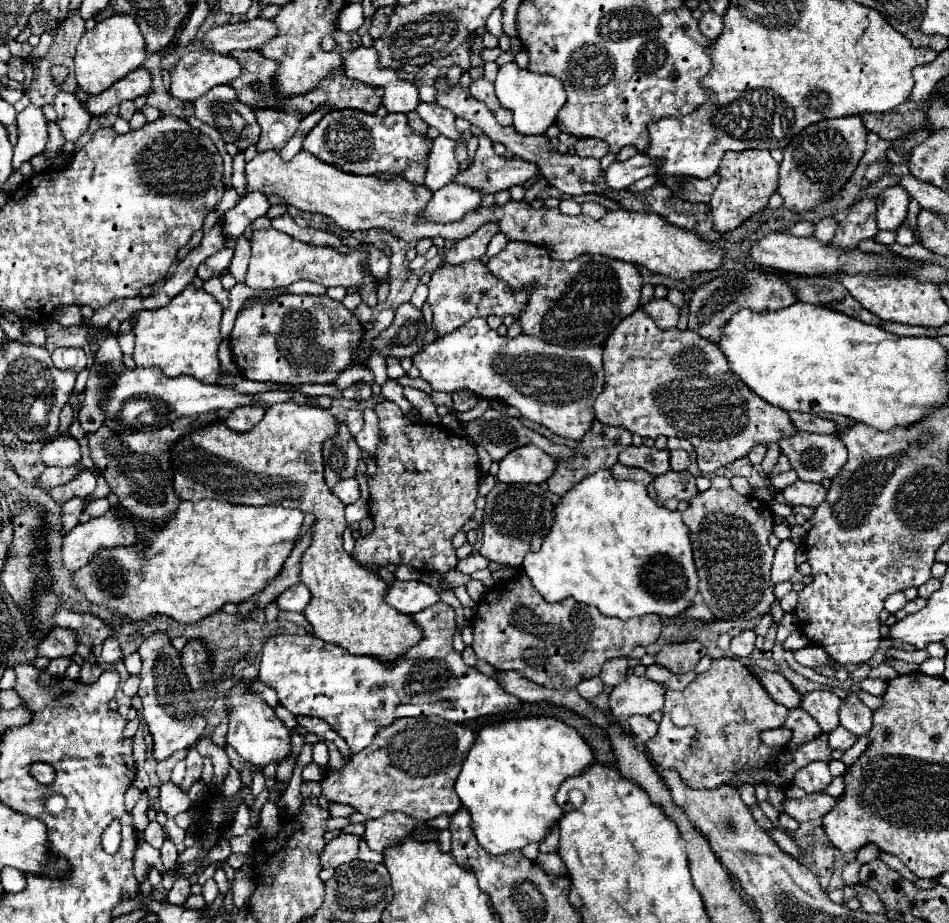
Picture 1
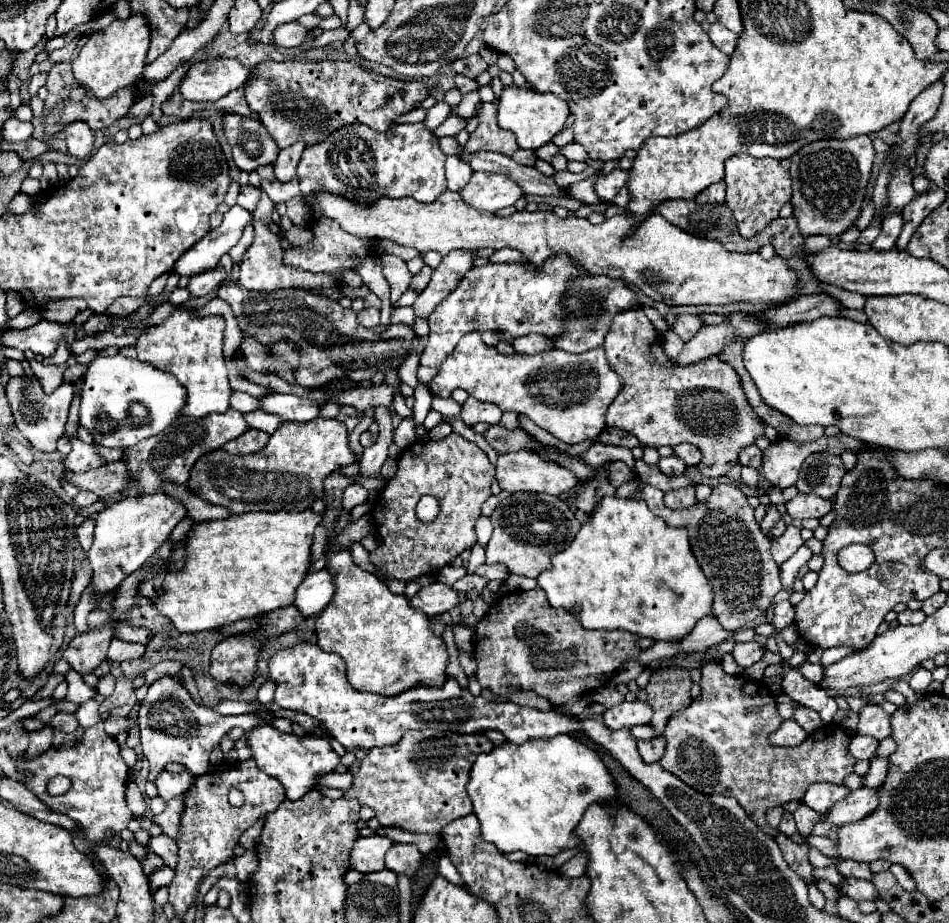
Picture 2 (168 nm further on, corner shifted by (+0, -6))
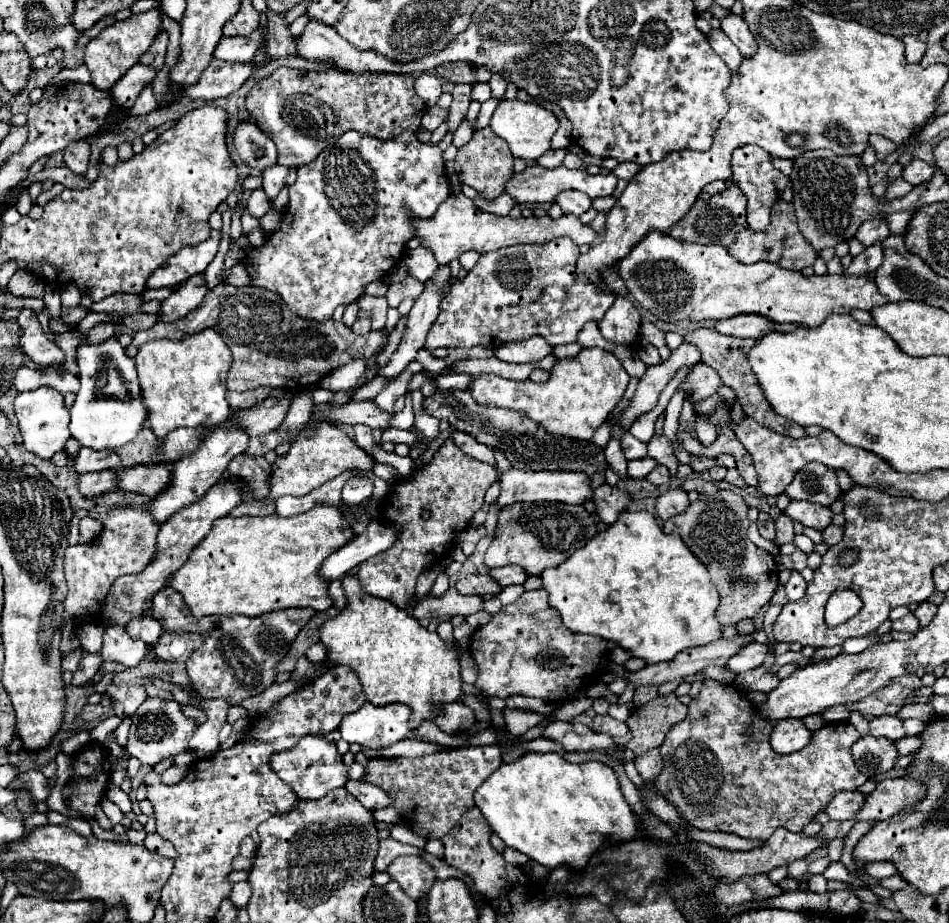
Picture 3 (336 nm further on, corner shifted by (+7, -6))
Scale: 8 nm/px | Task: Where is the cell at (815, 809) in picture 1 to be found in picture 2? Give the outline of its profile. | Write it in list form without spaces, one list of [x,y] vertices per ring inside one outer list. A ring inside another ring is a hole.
[[[855,789],[845,797],[845,801],[837,801],[821,821],[827,821],[831,825],[845,825],[851,821],[859,821],[867,817],[877,807],[877,789]]]

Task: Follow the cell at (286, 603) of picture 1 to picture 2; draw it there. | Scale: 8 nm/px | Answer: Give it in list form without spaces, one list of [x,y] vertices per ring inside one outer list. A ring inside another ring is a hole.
[[[317,571],[297,587],[295,593],[295,607],[303,617],[315,617],[325,609],[325,605],[333,597],[333,579],[327,571]]]

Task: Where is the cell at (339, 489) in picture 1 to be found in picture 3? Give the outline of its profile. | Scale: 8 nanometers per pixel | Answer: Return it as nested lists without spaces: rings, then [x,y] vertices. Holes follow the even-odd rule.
[[[354,475],[354,477],[350,477],[350,479],[344,483],[342,501],[344,501],[346,505],[358,505],[358,503],[370,499],[370,497],[372,497],[372,491],[374,491],[372,479]]]

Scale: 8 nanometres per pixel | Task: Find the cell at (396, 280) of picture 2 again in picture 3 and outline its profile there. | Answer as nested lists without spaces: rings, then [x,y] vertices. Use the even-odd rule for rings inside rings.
[[[362,295],[357,301],[360,309],[366,309],[372,313],[372,329],[380,331],[386,323],[386,311],[388,311],[388,303],[386,297],[372,297],[370,295]]]

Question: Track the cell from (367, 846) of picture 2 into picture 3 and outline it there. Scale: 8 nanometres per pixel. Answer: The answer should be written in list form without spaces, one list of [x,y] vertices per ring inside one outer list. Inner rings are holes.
[[[382,839],[374,867],[376,867],[376,871],[386,871],[388,865],[400,855],[424,855],[424,853],[426,853],[424,849],[414,847],[414,845],[404,845],[396,839]]]

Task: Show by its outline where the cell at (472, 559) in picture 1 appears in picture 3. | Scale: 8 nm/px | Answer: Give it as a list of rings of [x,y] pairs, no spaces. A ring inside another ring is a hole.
[[[506,565],[506,567],[498,567],[498,569],[490,569],[490,575],[492,579],[496,579],[502,587],[508,587],[508,585],[522,585],[526,583],[526,579],[530,577],[526,573],[526,569],[518,567],[518,565]]]

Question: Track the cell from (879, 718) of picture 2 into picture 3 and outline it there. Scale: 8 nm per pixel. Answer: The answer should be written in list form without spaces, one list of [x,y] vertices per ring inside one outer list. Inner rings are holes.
[[[882,715],[882,717],[876,717],[870,721],[870,733],[872,735],[884,735],[884,737],[890,737],[890,739],[902,739],[906,735],[904,731],[904,725],[898,717],[890,717],[890,715]]]

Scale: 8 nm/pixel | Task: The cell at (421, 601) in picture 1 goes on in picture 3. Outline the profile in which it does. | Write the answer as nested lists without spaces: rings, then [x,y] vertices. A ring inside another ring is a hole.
[[[454,587],[448,589],[448,593],[440,599],[428,595],[414,607],[414,617],[416,619],[450,619],[454,615],[468,617],[472,613],[478,613],[484,607],[482,597],[474,595],[460,595]]]

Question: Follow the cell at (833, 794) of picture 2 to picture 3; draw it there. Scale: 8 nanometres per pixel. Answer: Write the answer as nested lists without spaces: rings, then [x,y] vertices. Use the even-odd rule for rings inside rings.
[[[842,791],[828,803],[826,813],[836,821],[854,819],[854,813],[858,813],[858,809],[862,809],[864,803],[866,803],[864,793],[860,793],[860,791]]]

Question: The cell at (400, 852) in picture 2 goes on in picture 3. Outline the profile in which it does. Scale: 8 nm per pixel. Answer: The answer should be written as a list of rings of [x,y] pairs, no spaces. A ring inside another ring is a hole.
[[[398,857],[388,873],[412,899],[422,899],[436,881],[434,869],[422,857]]]

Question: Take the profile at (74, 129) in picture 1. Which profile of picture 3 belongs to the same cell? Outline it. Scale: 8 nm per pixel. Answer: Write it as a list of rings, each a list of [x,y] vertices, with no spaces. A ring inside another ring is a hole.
[[[86,139],[82,141],[74,141],[64,149],[64,163],[70,171],[74,171],[76,175],[84,177],[88,171],[88,163],[90,163],[90,145]]]

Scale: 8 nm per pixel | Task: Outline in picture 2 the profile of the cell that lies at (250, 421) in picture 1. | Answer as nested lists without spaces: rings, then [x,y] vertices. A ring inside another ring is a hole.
[[[247,429],[241,437],[229,441],[223,449],[227,449],[233,455],[249,455],[263,449],[269,441],[269,435],[261,429]]]

